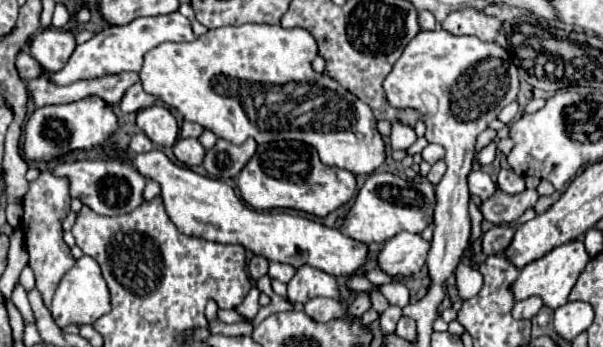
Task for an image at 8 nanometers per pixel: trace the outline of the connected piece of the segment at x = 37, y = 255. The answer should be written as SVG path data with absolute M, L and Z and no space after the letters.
M49 170L41 172L37 180L29 182L29 192L23 198L23 218L21 218L21 230L25 234L25 248L29 252L29 266L37 280L37 290L43 296L45 306L51 304L53 292L59 284L59 280L65 276L65 272L75 264L75 258L69 250L69 246L63 242L63 230L61 222L69 214L69 182L65 178L57 178L49 174Z

